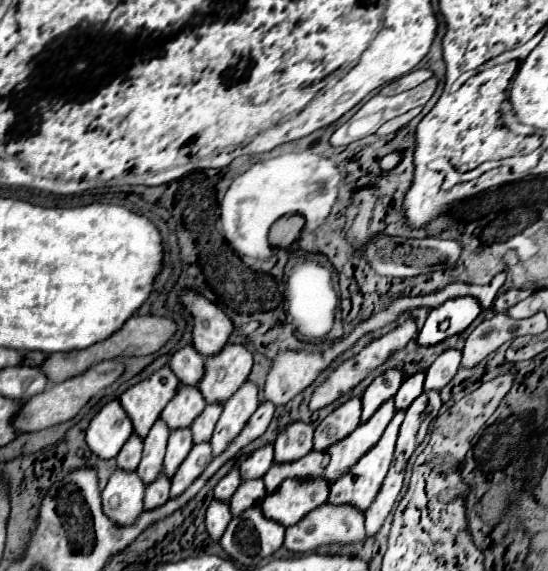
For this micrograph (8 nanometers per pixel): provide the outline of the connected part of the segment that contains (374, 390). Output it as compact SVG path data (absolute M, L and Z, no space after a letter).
M391 369L383 377L375 377L363 395L361 421L369 421L369 417L373 417L373 411L377 411L385 401L393 399L401 383L403 383L403 375L399 369Z

